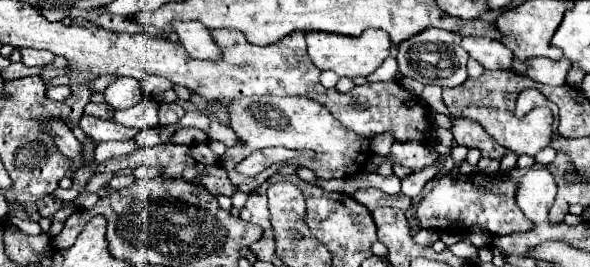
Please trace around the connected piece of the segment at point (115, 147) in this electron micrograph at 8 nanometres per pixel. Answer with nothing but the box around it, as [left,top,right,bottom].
[94,140,138,162]

